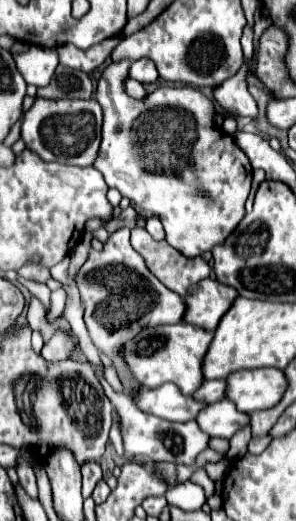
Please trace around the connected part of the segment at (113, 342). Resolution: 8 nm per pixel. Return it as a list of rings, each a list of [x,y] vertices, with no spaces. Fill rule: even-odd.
[[[122,227],[110,233],[102,251],[90,249],[88,259],[80,267],[74,283],[80,291],[80,299],[84,305],[84,323],[88,327],[92,343],[102,353],[112,357],[120,371],[126,393],[132,393],[136,387],[140,387],[140,383],[130,375],[124,359],[118,353],[120,347],[128,339],[134,339],[144,327],[182,321],[182,315],[186,311],[182,297],[174,291],[168,291],[148,271],[144,259],[140,259],[140,255],[130,245],[130,227]]]

